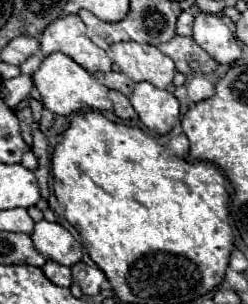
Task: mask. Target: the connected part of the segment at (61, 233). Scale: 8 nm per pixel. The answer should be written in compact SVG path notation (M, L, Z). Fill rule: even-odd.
M47 220L37 222L31 238L39 254L43 254L53 262L59 262L63 266L73 266L75 262L81 260L81 244L73 238L69 230L65 230L57 222L47 222Z

